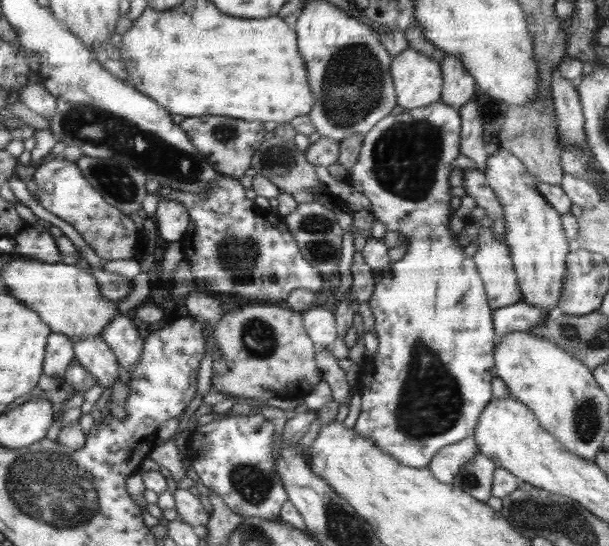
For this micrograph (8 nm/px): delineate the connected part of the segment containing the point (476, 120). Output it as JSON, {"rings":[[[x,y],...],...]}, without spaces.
{"rings":[[[476,98],[467,102],[459,111],[461,112],[459,154],[464,154],[464,156],[471,158],[476,163],[477,170],[484,173],[487,169],[489,154],[484,149],[482,120],[478,115]]]}

